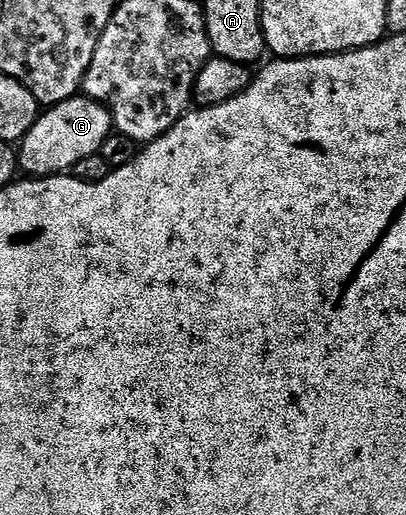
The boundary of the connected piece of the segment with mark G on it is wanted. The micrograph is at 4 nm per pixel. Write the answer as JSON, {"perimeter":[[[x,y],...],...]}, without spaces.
{"perimeter":[[[78,94],[70,100],[48,107],[40,115],[39,120],[31,127],[29,134],[25,134],[25,138],[17,148],[17,151],[19,151],[18,171],[20,168],[23,171],[20,173],[26,174],[31,178],[62,176],[70,173],[71,168],[77,166],[77,162],[81,162],[81,158],[98,156],[105,138],[109,138],[112,134],[113,125],[110,110],[104,104],[99,104],[95,100],[88,100],[86,96]]]}

